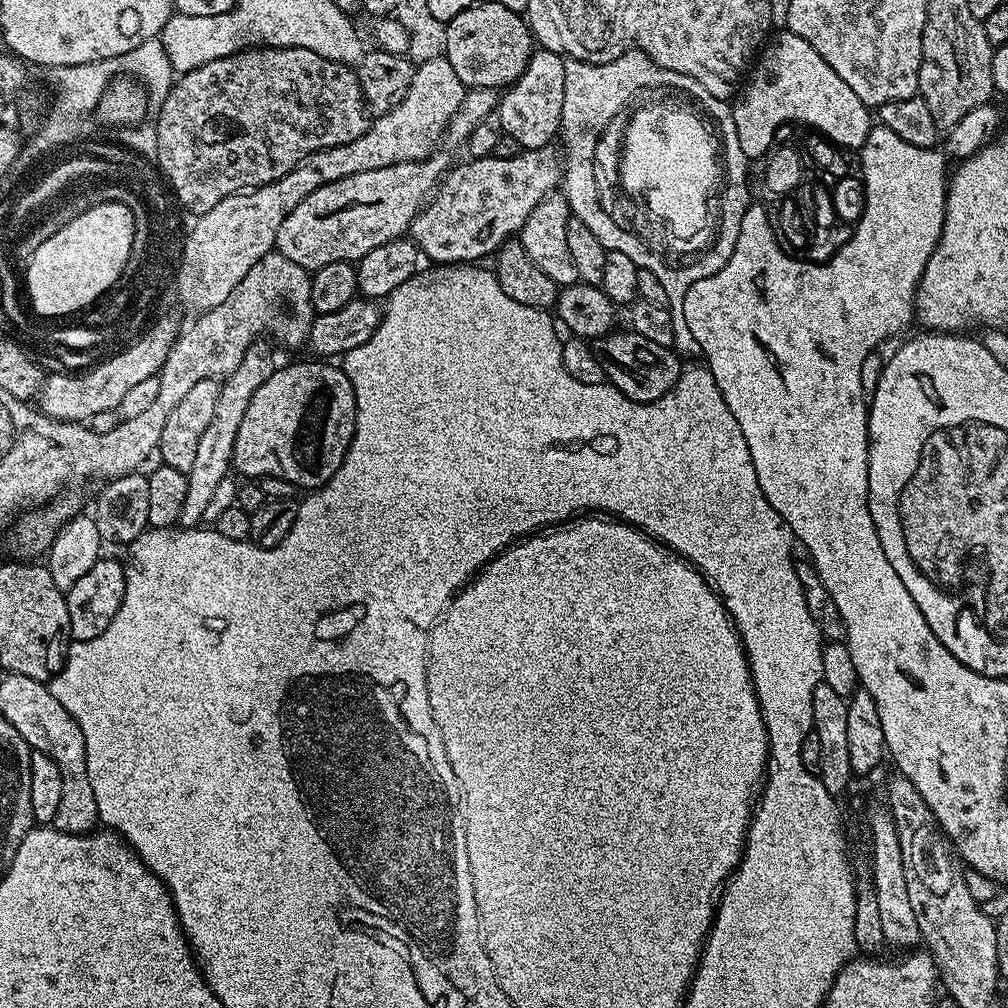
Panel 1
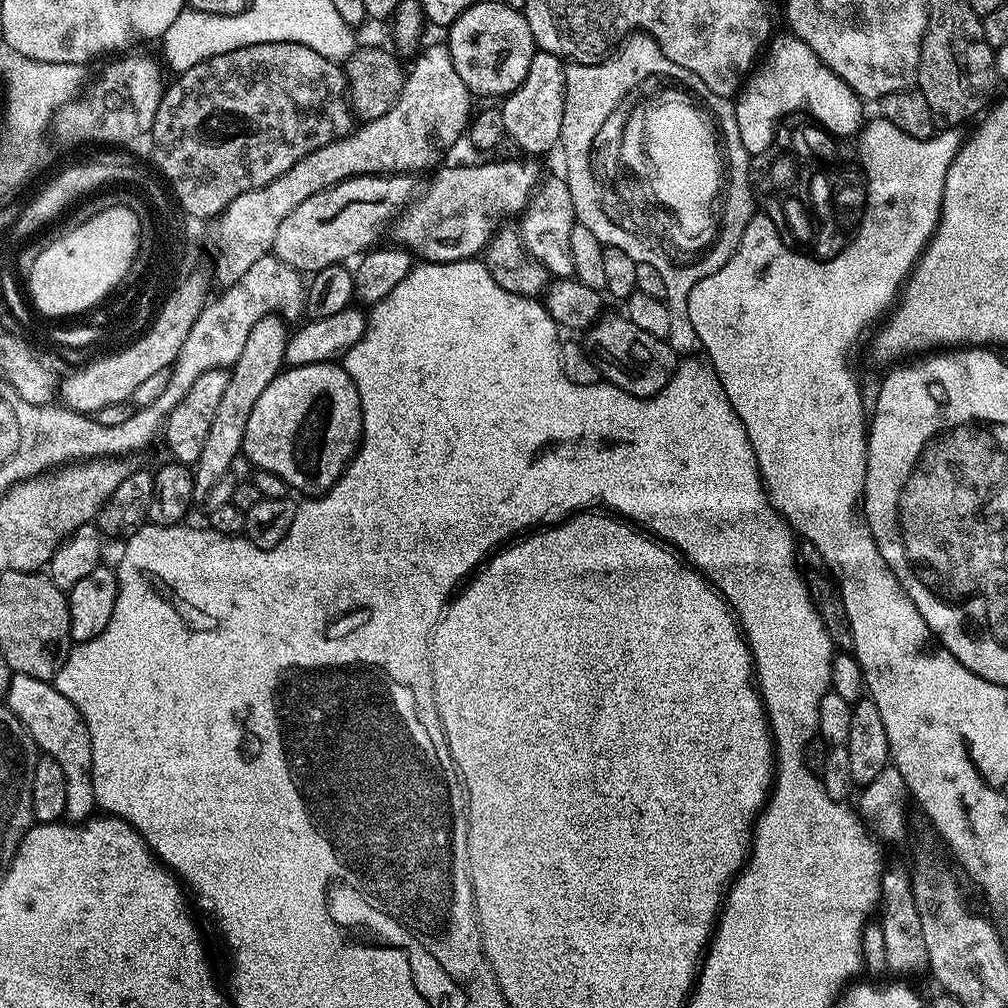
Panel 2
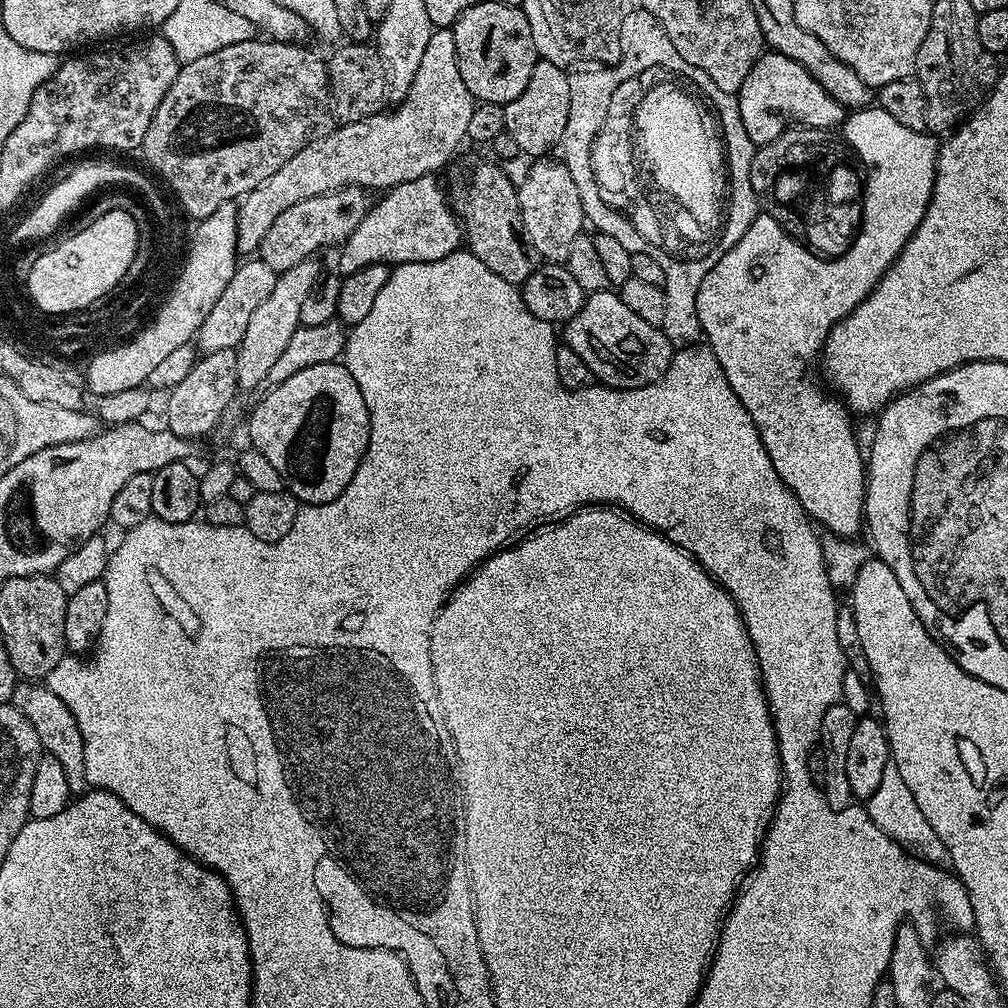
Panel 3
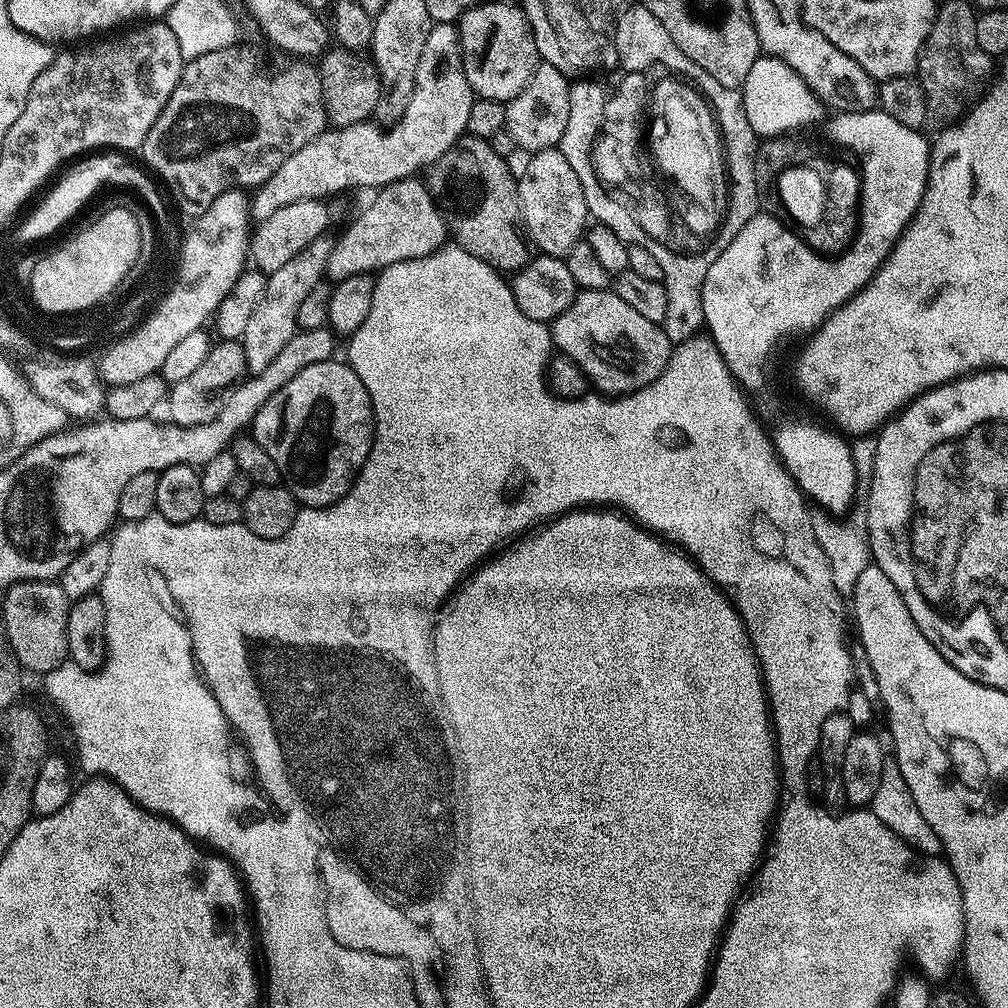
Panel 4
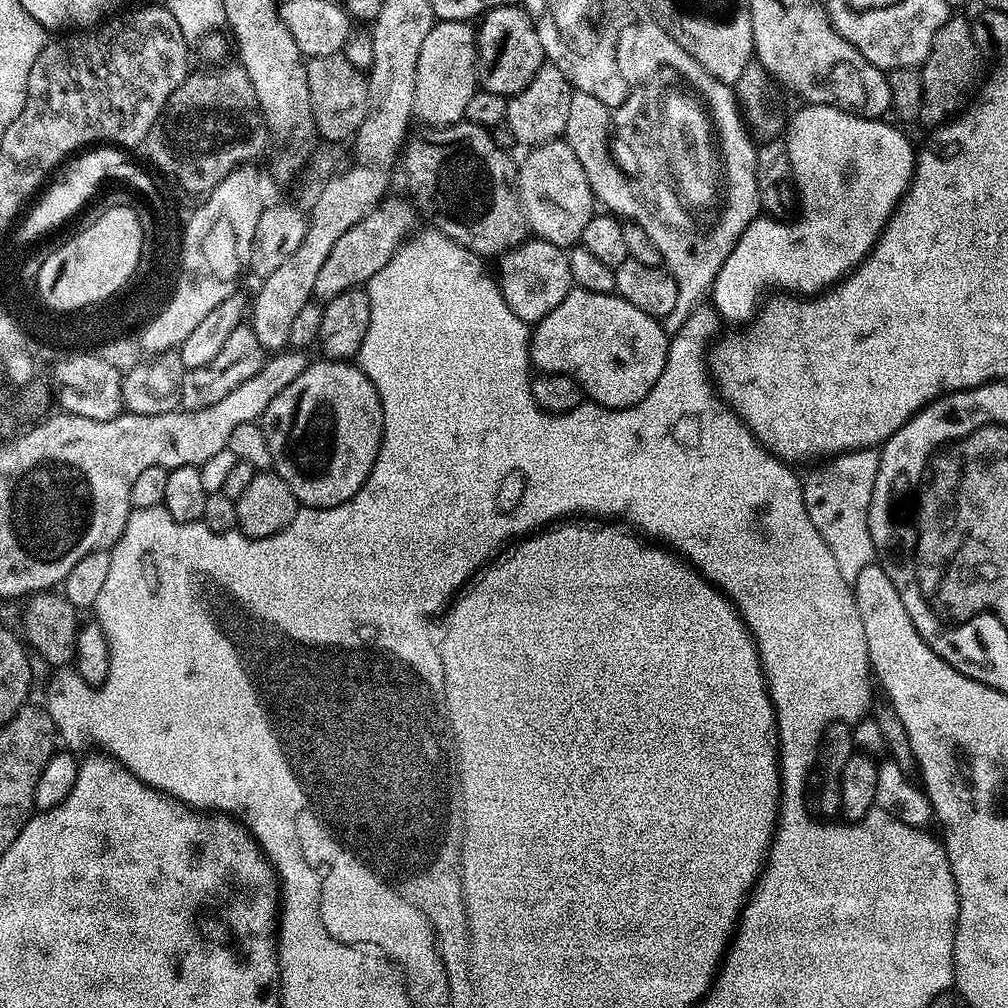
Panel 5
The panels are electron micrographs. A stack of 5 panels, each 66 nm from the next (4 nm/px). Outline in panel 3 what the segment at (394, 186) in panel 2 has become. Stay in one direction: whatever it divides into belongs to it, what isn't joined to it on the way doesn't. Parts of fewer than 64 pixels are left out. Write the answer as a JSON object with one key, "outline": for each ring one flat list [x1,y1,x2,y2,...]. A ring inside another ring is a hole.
{"outline":[[355,186,341,188,339,192,330,192,327,196,306,198,290,210,282,210,270,230,266,230,266,238,262,238,258,249,259,259,266,262,277,274,290,270,290,266,298,266,298,262,311,260,323,248,343,244,350,234,362,222,370,207,369,193]]}

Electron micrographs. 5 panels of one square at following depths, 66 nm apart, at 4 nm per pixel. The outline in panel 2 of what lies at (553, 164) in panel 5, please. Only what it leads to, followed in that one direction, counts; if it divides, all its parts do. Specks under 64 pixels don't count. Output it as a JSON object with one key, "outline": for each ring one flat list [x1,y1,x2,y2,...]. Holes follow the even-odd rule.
{"outline":[[552,176,533,191,532,199,522,213,524,221,518,224,520,237,528,247,528,255,542,262,549,274,556,278,568,278,574,270,574,257,570,254,570,230,576,225,574,198,570,198,567,179]]}

